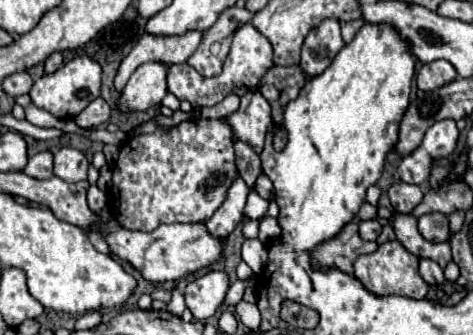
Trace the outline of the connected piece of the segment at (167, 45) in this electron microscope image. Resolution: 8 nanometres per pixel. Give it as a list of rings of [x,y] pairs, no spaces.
[[[188,32],[184,36],[152,36],[144,34],[140,42],[130,50],[130,54],[122,60],[120,70],[114,78],[114,86],[120,92],[132,72],[146,62],[160,62],[164,66],[172,66],[178,62],[186,62],[202,40],[202,32]]]

